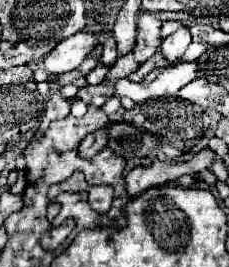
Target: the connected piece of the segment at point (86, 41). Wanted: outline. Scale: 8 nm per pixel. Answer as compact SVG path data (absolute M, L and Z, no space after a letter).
M78 32L76 36L62 40L44 60L44 68L50 74L64 74L82 64L84 58L88 58L96 46L100 44L98 36L94 32Z

